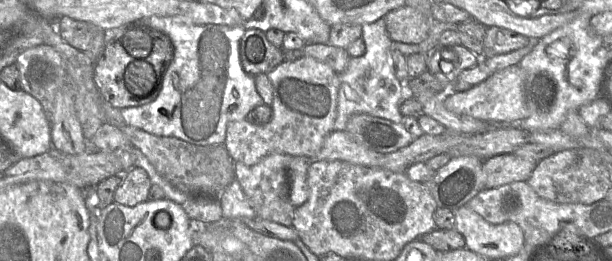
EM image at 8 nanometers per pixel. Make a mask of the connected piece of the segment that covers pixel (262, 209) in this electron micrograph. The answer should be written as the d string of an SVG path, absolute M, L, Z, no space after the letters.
M271 154L252 166L246 166L241 162L234 163L235 178L256 215L286 227L292 226L295 211L289 198L288 179L289 165L293 158L293 156L286 154Z

